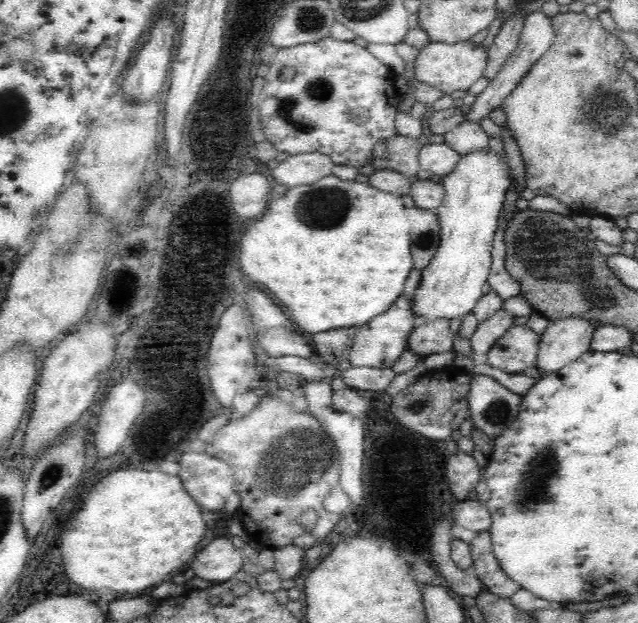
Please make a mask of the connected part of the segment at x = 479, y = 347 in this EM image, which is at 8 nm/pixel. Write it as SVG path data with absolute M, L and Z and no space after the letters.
M501 308L491 319L479 322L477 330L470 338L471 350L474 352L475 365L487 363L489 348L513 326L514 316Z

